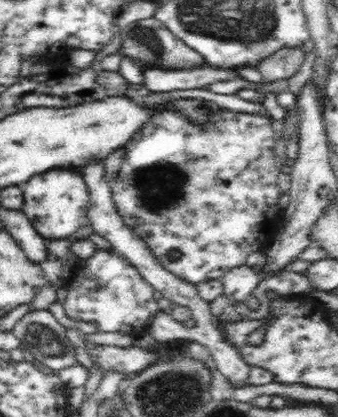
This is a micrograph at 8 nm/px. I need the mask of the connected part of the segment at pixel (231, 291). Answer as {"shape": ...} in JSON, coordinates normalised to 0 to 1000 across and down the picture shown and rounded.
{"shape":[[[728,635],[692,640],[666,650],[657,659],[657,679],[663,679],[663,703],[680,712],[686,722],[722,727],[746,746],[763,743],[775,724],[746,705],[769,679],[769,659],[763,645]]]}

